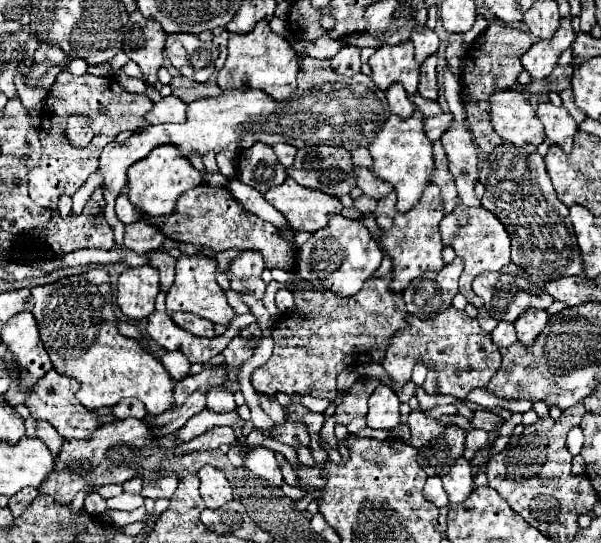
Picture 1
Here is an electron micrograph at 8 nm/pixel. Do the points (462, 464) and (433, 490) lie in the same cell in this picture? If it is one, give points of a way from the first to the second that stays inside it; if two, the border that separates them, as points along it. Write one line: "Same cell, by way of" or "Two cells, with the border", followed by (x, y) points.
Two cells, with the border (440, 475), (444, 490), (447, 492), (448, 495), (448, 504)

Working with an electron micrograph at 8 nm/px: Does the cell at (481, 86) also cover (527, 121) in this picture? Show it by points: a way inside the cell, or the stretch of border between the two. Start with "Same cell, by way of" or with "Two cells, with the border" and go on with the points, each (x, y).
Two cells, with the border (504, 142), (495, 133), (491, 125), (488, 108), (490, 108), (492, 92), (515, 87)

